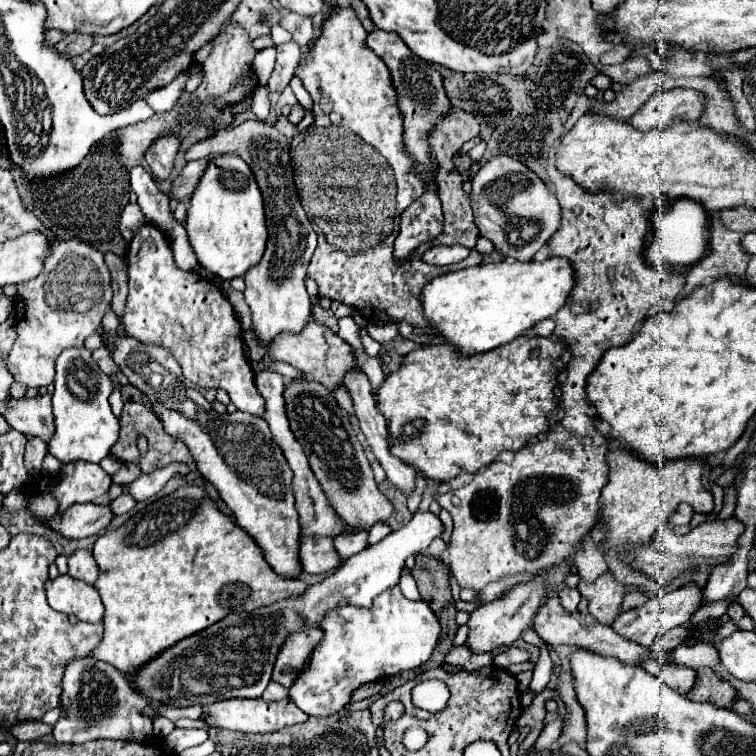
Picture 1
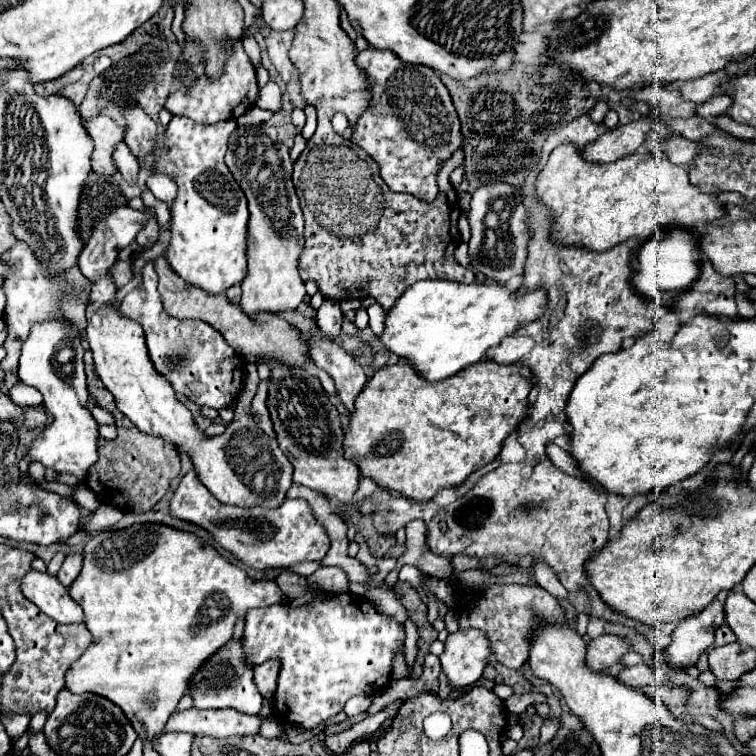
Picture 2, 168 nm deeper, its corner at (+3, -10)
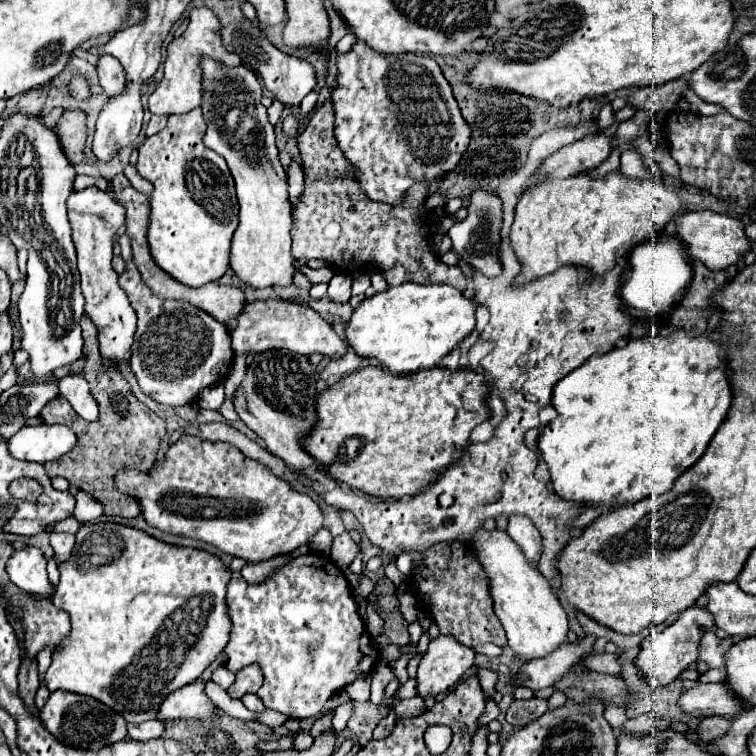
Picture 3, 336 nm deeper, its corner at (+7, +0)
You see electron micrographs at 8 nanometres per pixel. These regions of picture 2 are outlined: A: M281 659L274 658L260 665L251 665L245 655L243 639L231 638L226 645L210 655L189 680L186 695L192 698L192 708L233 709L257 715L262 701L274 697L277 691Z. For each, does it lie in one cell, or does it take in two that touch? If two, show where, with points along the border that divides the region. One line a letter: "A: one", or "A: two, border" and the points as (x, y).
A: two, border (254, 666), (254, 683), (264, 698)

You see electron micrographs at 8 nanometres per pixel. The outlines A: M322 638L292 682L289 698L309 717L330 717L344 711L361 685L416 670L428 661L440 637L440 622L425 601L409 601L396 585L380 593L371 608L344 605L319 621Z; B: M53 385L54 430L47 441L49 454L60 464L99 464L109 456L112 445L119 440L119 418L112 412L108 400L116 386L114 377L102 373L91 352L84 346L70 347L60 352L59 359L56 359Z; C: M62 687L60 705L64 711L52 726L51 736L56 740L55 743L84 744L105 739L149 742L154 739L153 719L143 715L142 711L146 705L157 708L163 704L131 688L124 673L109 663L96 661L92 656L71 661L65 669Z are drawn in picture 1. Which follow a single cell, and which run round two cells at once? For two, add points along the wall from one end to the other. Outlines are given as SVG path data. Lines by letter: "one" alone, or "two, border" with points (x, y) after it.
A: one
B: one
C: one

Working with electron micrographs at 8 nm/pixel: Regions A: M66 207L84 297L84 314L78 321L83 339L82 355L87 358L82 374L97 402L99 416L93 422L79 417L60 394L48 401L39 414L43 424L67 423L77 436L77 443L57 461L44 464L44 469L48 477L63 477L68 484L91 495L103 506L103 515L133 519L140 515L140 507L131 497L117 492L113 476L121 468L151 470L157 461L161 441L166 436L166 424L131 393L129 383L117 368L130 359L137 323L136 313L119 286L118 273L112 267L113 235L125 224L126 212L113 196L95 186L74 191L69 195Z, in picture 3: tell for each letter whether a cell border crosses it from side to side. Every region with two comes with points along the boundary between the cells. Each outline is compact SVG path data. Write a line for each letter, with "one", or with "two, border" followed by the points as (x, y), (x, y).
A: two, border (84, 314), (89, 317), (96, 327), (98, 347), (102, 358), (116, 367)

